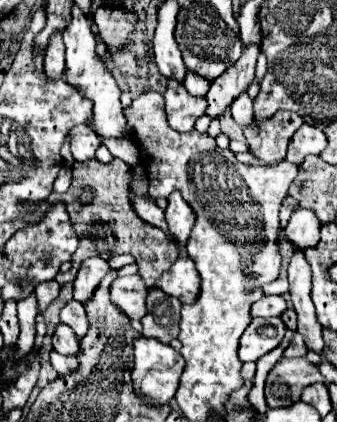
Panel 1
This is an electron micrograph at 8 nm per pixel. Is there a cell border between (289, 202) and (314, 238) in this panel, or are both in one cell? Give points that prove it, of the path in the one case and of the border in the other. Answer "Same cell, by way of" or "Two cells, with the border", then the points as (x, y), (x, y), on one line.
Two cells, with the border (286, 228), (286, 226), (288, 226), (290, 218), (292, 217), (292, 214), (300, 207)

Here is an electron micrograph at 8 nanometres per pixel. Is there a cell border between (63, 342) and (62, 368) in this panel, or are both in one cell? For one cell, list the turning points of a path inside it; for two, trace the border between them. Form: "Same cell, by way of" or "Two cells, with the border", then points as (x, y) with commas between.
Two cells, with the border (53, 349), (58, 354), (63, 354), (66, 356), (77, 356)

